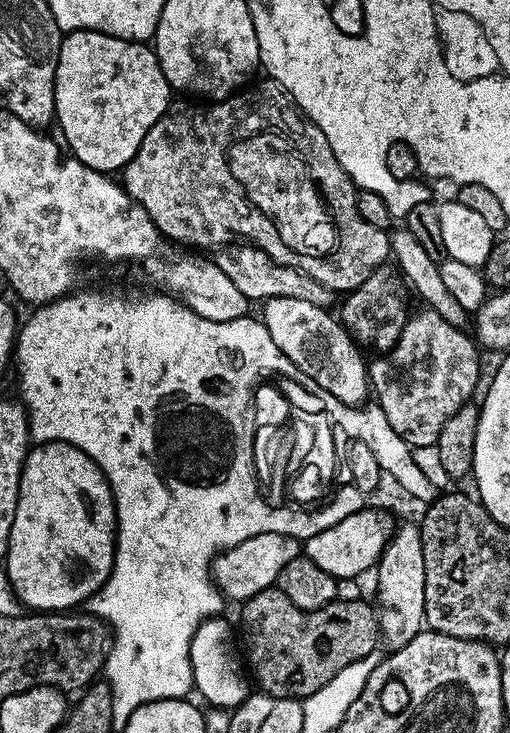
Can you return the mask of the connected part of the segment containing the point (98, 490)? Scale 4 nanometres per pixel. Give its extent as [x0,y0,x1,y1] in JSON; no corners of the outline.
[6,440,116,612]

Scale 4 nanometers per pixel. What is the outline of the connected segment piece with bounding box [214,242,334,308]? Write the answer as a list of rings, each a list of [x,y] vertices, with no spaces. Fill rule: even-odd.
[[[251,242],[236,243],[240,244],[232,244],[229,248],[221,247],[215,253],[217,256],[214,256],[214,263],[220,267],[222,274],[226,274],[226,278],[230,278],[230,282],[234,282],[234,286],[238,286],[238,290],[242,290],[242,294],[246,294],[249,302],[263,302],[273,298],[302,298],[306,302],[314,302],[314,306],[319,308],[328,308],[331,305],[334,293],[331,288],[322,286],[322,282],[310,278],[296,268],[276,263]]]

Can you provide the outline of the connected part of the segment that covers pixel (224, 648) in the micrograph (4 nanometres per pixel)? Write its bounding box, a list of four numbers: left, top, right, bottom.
[190,618,250,710]

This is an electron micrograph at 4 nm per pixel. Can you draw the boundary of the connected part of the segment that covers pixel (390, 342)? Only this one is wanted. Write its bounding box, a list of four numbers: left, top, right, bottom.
[338,262,410,354]

